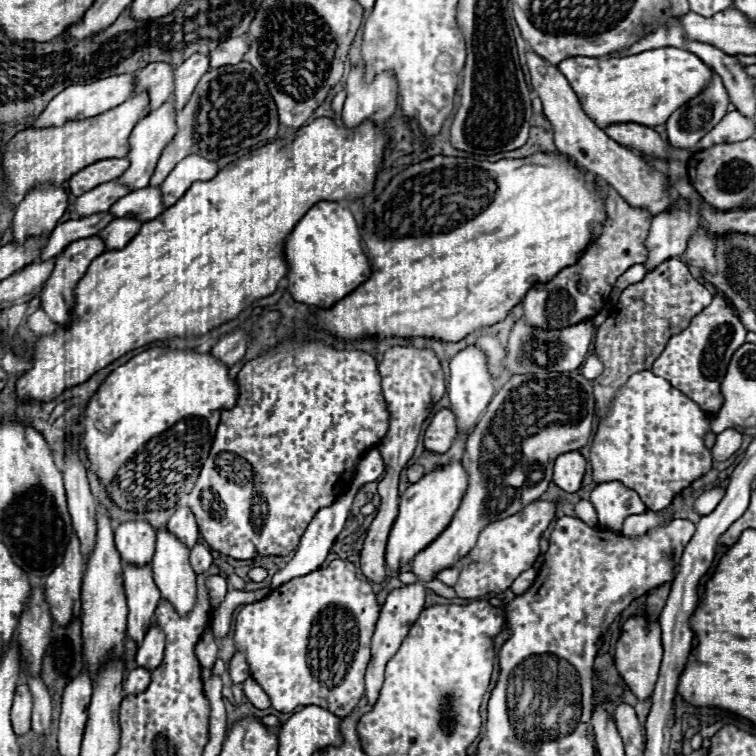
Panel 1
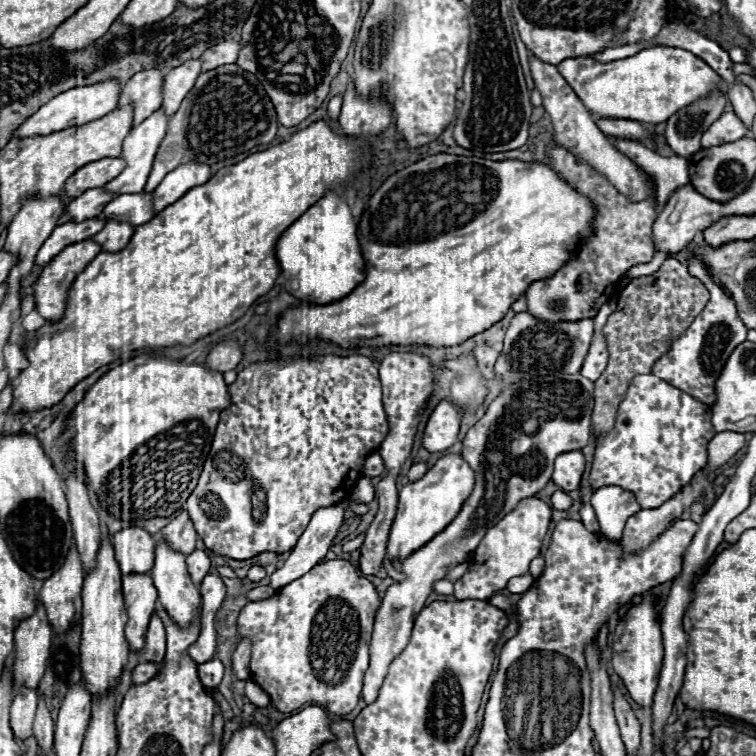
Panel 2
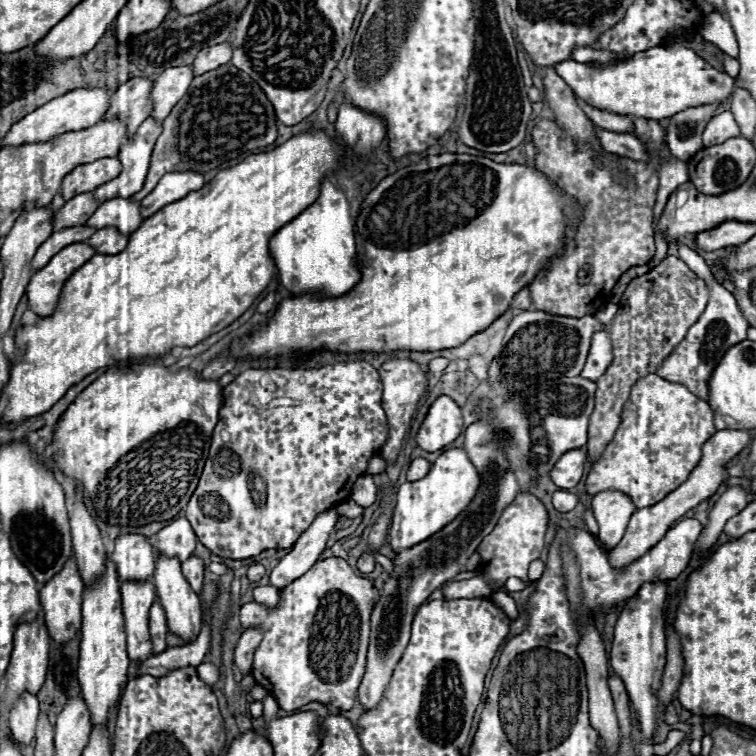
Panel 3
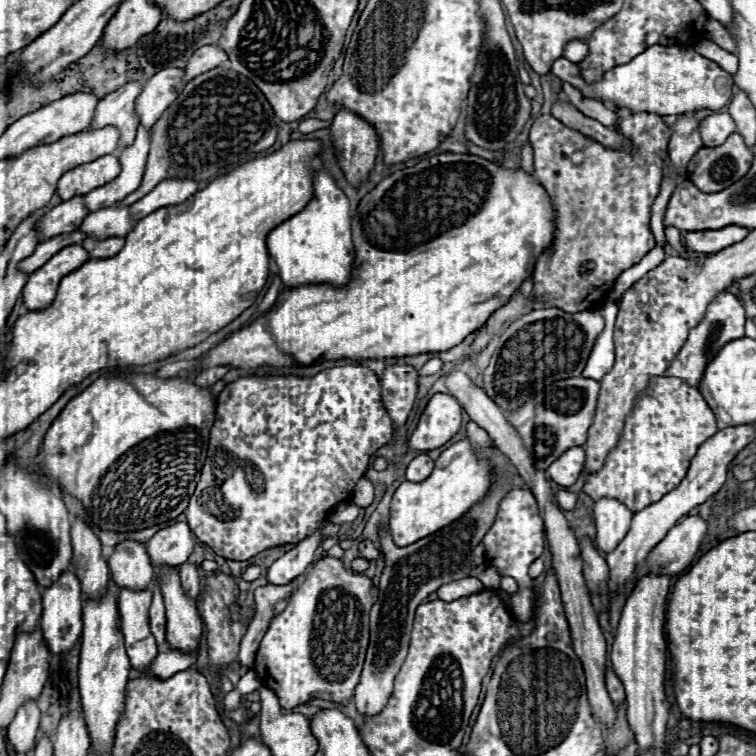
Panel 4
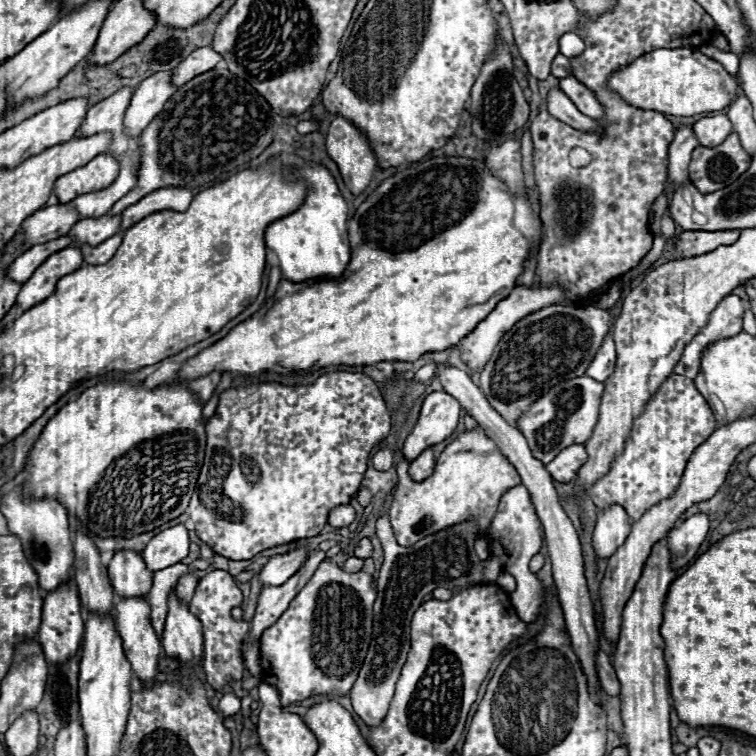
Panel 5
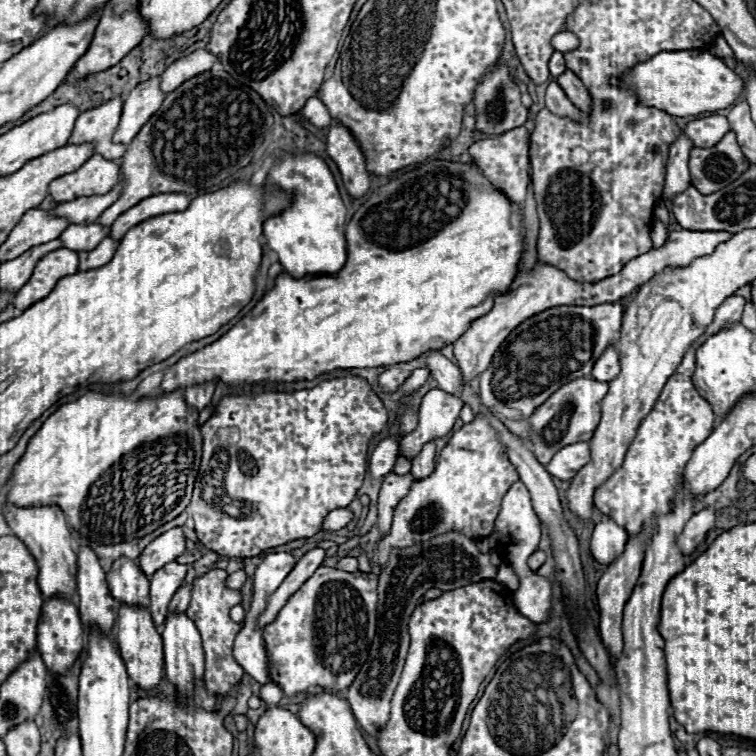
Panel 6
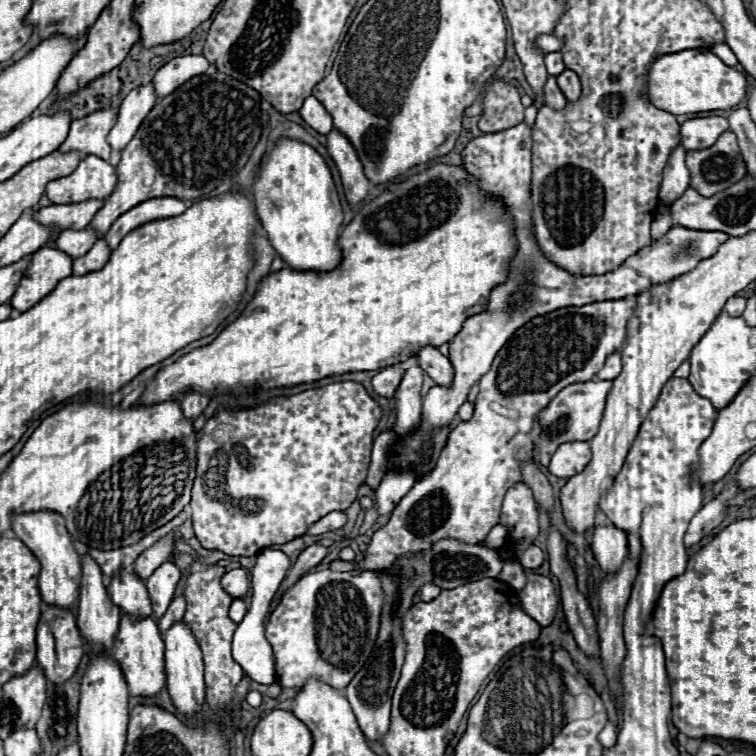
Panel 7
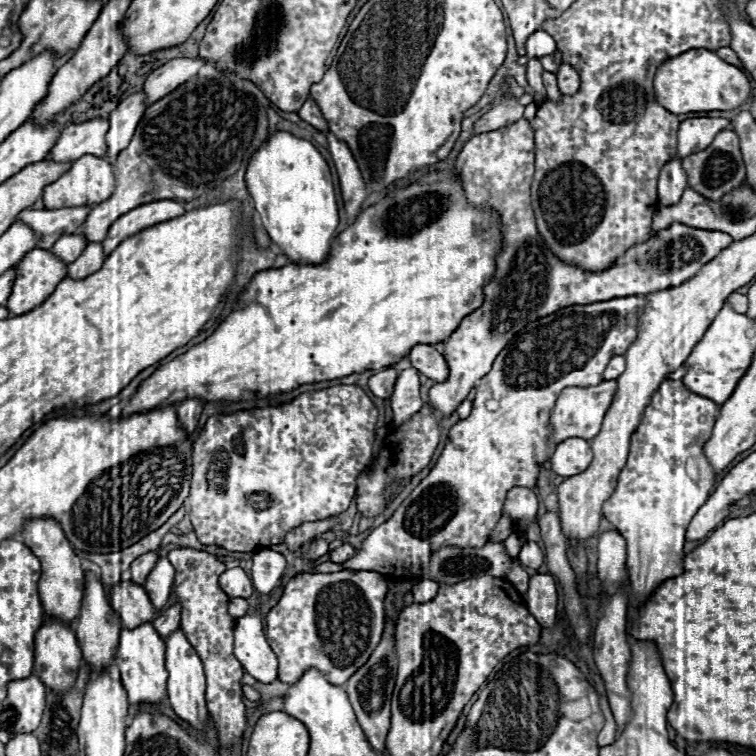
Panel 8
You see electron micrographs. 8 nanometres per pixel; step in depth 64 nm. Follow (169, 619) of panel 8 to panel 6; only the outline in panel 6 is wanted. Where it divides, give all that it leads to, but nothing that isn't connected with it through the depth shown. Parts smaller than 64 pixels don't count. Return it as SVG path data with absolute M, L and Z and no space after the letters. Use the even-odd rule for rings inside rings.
M182 584L168 606L168 616L170 614L182 614L188 608L188 604L190 604L190 584Z

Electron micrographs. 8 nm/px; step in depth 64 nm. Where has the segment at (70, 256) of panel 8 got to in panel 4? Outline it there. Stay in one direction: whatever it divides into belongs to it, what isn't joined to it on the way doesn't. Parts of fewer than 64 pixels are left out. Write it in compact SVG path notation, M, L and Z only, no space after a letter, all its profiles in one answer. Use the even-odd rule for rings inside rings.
M114 204L110 208L102 208L94 214L88 214L84 222L78 226L78 230L84 232L88 238L102 240L102 238L110 238L110 234L126 236L130 232L130 226L134 224L130 222L128 208Z

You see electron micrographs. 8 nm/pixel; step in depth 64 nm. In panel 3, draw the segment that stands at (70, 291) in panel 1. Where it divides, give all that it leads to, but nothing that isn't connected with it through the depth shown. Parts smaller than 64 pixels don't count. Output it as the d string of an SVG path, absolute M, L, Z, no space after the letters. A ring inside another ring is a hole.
M70 244L62 248L44 268L40 268L26 286L28 306L38 316L46 316L54 312L54 306L58 304L58 296L62 290L62 282L70 278L82 262L88 262L94 256L94 250L86 244Z

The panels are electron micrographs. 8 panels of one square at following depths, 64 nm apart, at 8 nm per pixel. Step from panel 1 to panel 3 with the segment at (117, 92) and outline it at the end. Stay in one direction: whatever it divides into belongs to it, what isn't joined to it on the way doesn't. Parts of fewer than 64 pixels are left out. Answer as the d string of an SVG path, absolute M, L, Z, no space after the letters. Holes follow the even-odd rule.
M78 88L72 92L66 92L60 98L54 98L46 102L44 106L36 108L34 112L26 114L22 120L18 120L8 134L2 140L2 148L8 146L22 146L22 144L34 144L34 142L48 142L50 138L56 138L58 134L70 132L70 130L84 130L94 126L102 118L102 110L106 110L106 98L110 98L108 90L98 88Z

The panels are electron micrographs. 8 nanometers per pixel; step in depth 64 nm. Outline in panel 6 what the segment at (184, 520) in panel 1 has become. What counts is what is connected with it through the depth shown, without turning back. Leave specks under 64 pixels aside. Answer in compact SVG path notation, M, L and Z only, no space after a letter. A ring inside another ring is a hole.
M172 528L144 548L144 552L138 558L138 566L146 576L150 576L168 562L174 562L182 552L184 552L184 534L180 528Z

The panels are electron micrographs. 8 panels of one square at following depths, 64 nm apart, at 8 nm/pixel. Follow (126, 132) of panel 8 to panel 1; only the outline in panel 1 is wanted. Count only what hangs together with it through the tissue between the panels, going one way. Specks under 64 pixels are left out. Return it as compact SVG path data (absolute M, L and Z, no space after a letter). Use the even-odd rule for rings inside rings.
M194 54L174 70L174 92L170 96L174 110L180 110L186 104L186 98L190 98L194 86L198 84L198 78L202 78L206 70L208 70L206 54Z

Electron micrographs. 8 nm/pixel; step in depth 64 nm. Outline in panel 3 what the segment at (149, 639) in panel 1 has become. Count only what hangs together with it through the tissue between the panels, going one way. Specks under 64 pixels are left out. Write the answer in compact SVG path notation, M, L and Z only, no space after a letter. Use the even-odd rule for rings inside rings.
M156 600L150 608L150 636L152 636L152 644L154 644L154 654L160 654L162 650L166 650L166 616L164 616L164 608L160 604L160 600Z

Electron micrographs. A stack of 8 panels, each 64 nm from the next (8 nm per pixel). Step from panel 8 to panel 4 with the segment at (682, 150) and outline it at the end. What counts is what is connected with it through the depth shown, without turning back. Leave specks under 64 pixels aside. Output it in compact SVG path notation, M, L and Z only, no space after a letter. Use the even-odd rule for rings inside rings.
M728 112L712 114L700 122L700 136L704 146L720 146L734 132L736 132L736 126Z

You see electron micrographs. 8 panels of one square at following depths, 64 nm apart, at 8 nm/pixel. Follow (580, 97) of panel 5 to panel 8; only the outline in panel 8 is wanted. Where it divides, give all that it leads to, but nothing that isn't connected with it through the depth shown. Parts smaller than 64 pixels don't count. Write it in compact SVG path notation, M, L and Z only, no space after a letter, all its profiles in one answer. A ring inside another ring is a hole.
M560 62L558 66L558 88L562 94L576 94L580 88L580 74L566 62Z

